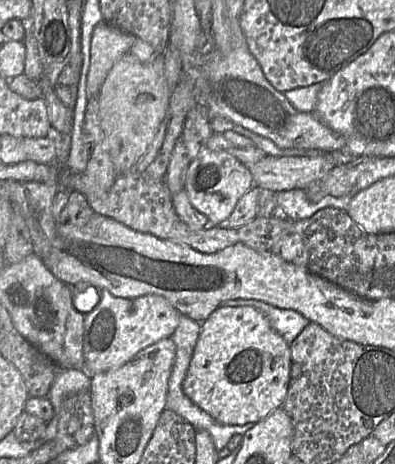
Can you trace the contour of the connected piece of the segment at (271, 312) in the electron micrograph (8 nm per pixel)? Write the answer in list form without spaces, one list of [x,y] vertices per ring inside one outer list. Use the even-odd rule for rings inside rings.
[[[253,299],[228,300],[222,302],[219,307],[224,306],[254,307],[268,319],[273,330],[276,331],[288,344],[295,340],[301,331],[310,323],[307,318],[294,310],[273,307],[262,301]]]

